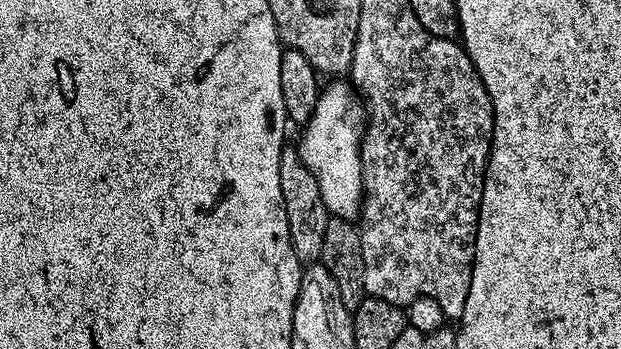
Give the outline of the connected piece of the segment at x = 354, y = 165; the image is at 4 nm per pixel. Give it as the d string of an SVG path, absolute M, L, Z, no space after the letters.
M331 84L328 88L326 85L320 91L313 114L302 125L303 137L297 141L297 147L301 162L309 166L313 178L317 178L317 186L321 186L321 198L328 213L351 222L360 215L364 194L363 159L359 149L365 131L365 108L356 89L347 84Z

